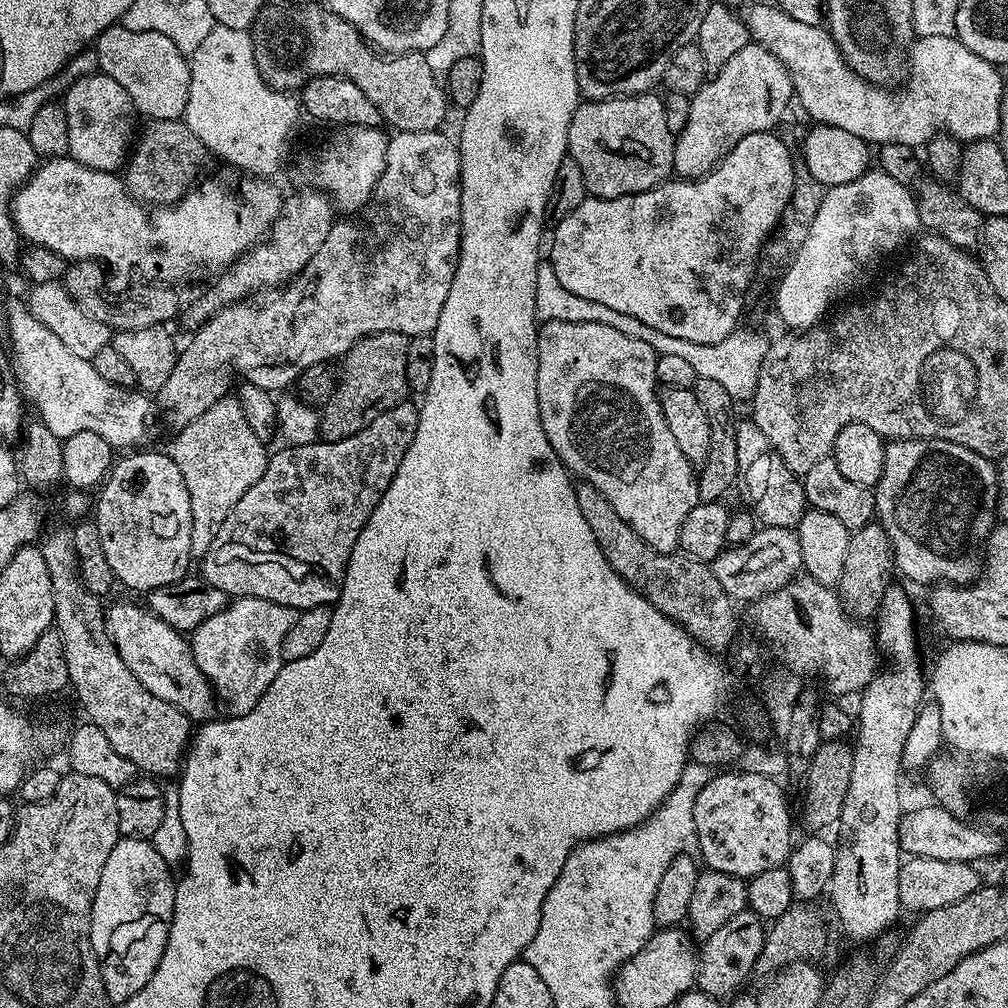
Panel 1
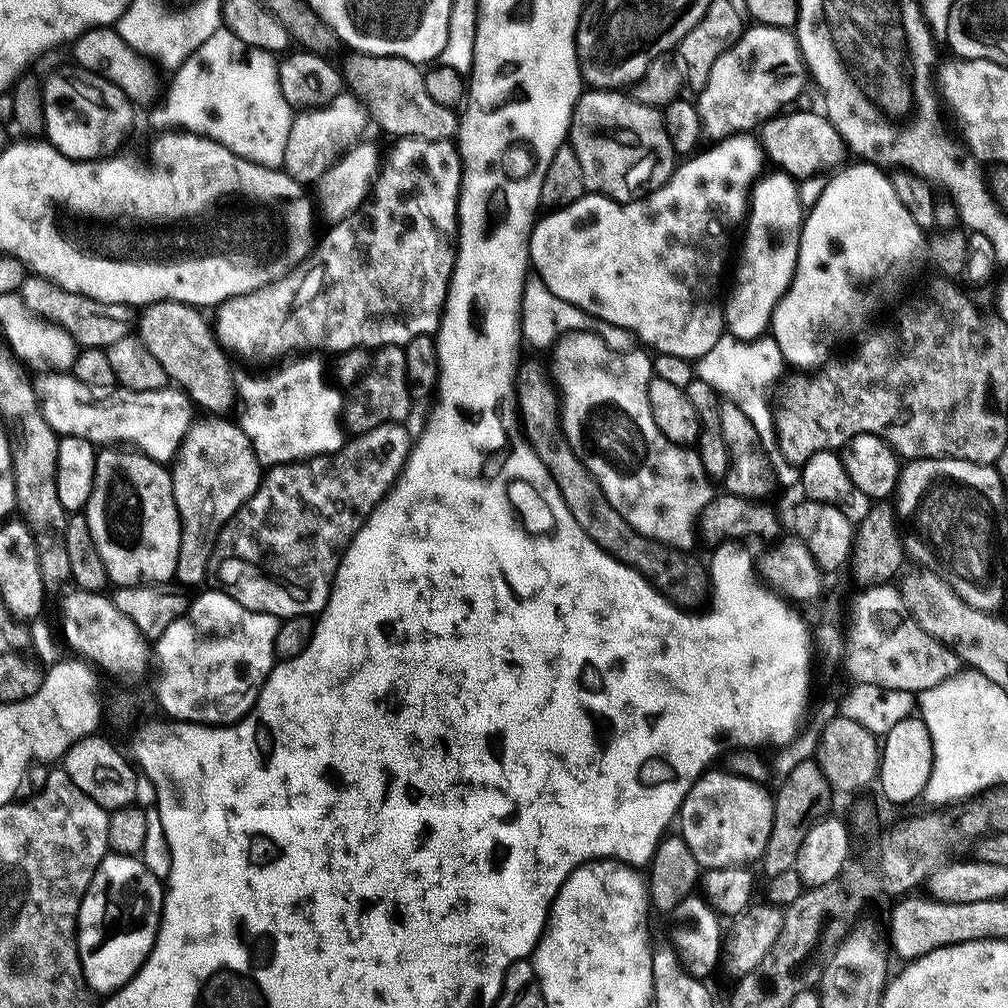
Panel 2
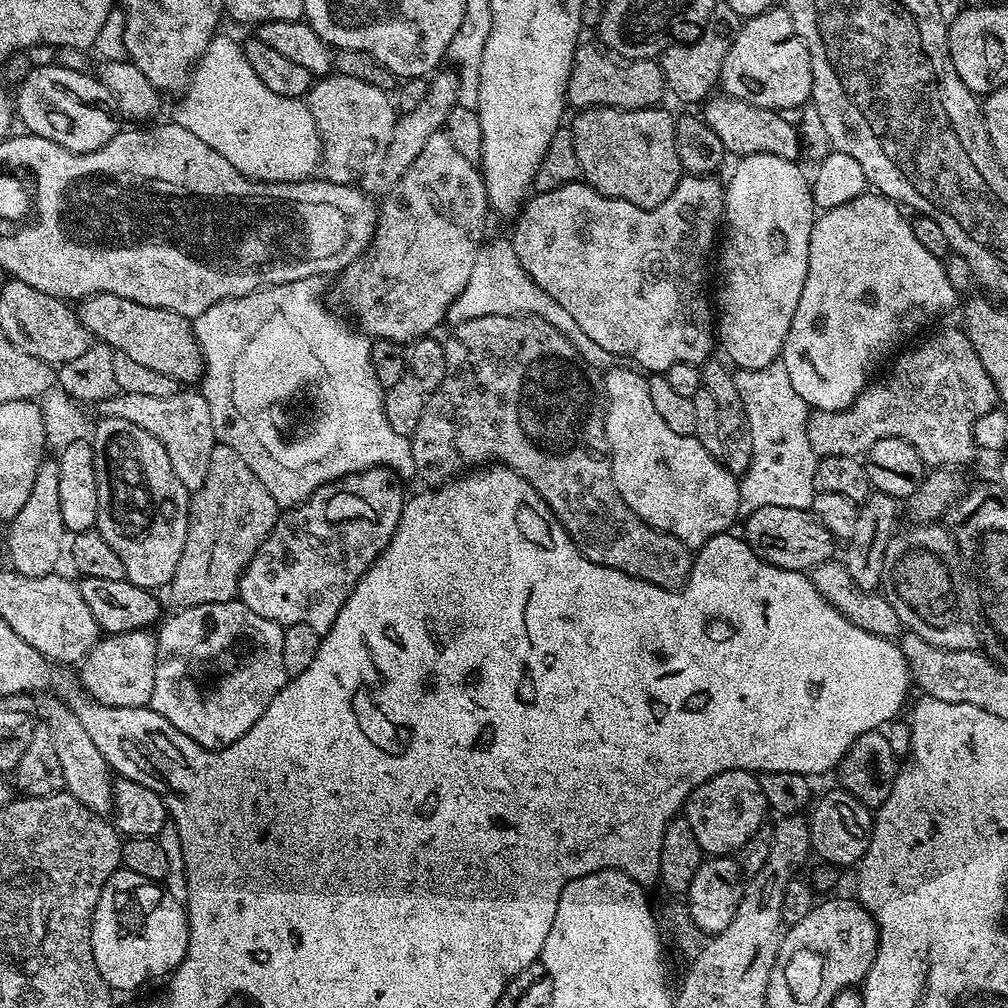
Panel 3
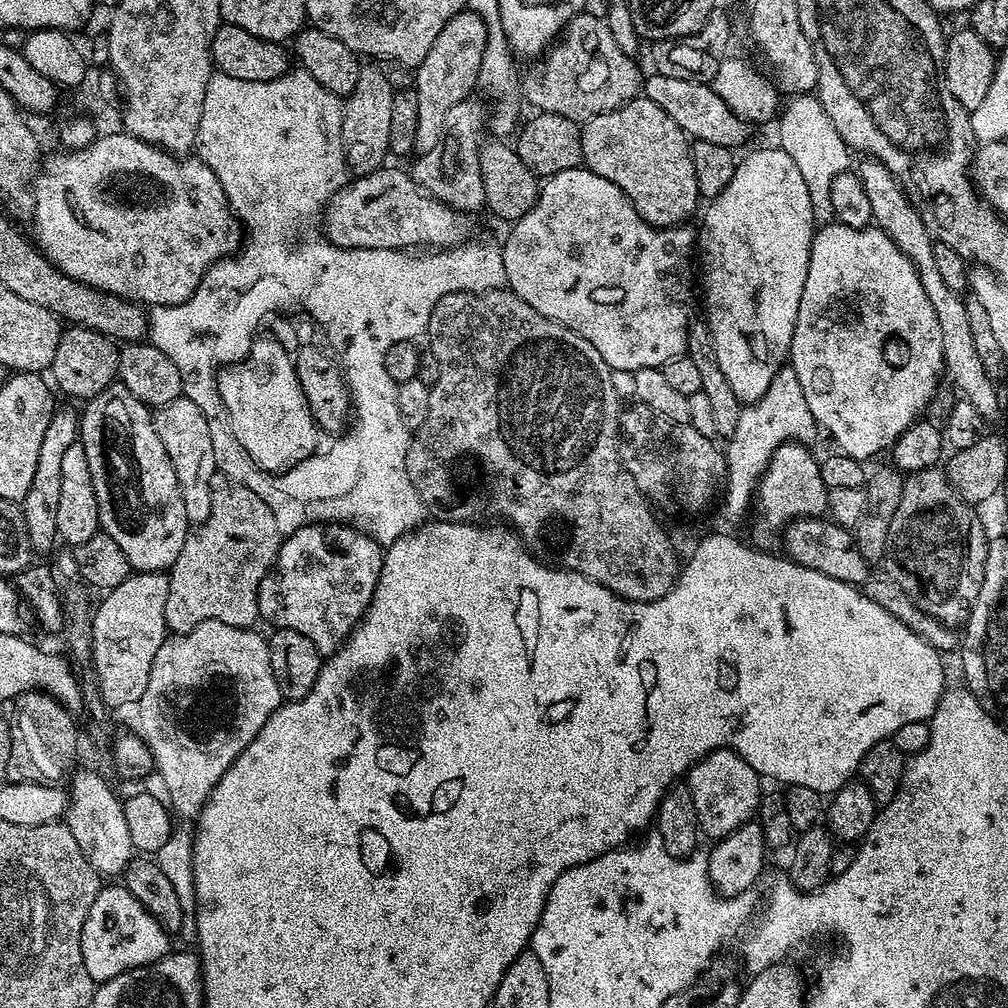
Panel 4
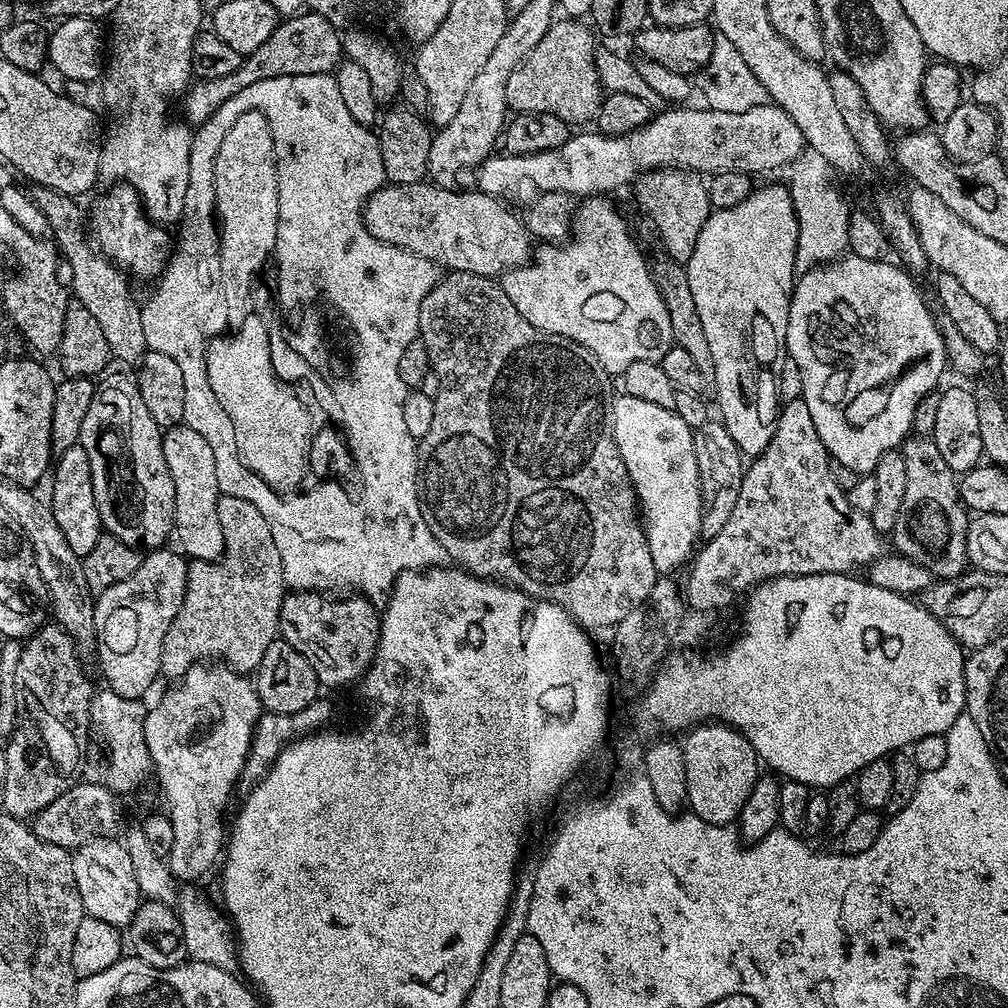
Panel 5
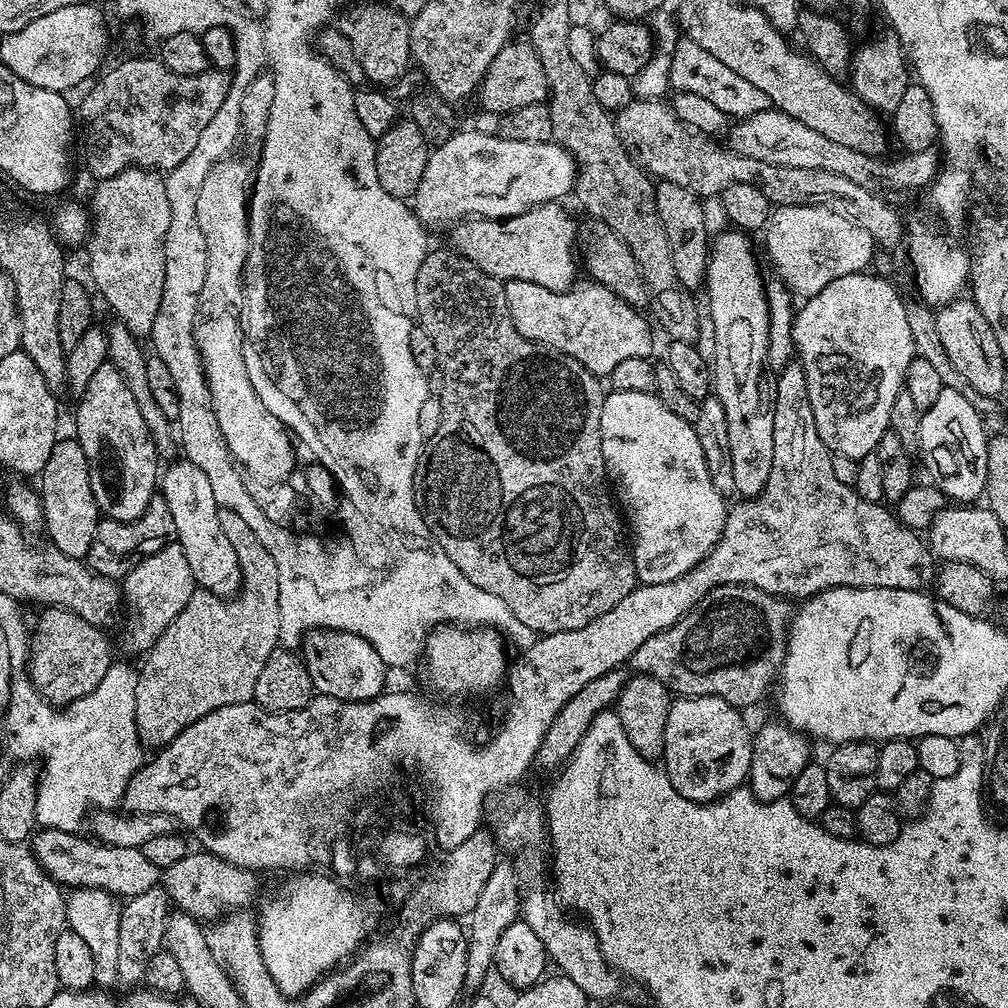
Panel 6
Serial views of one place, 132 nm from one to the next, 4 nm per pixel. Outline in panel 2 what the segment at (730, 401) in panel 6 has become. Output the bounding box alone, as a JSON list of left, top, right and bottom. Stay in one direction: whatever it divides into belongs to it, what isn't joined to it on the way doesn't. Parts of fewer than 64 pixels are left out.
[724,170,806,341]

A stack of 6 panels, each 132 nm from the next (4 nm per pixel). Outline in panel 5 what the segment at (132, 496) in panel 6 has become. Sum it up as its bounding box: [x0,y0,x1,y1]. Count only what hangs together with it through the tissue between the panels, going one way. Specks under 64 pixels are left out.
[80,406,176,550]

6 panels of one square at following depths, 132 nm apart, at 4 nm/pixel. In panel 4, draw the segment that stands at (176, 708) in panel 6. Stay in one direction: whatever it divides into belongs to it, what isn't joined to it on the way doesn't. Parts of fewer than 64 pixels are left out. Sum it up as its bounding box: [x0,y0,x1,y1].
[166,475,281,632]

